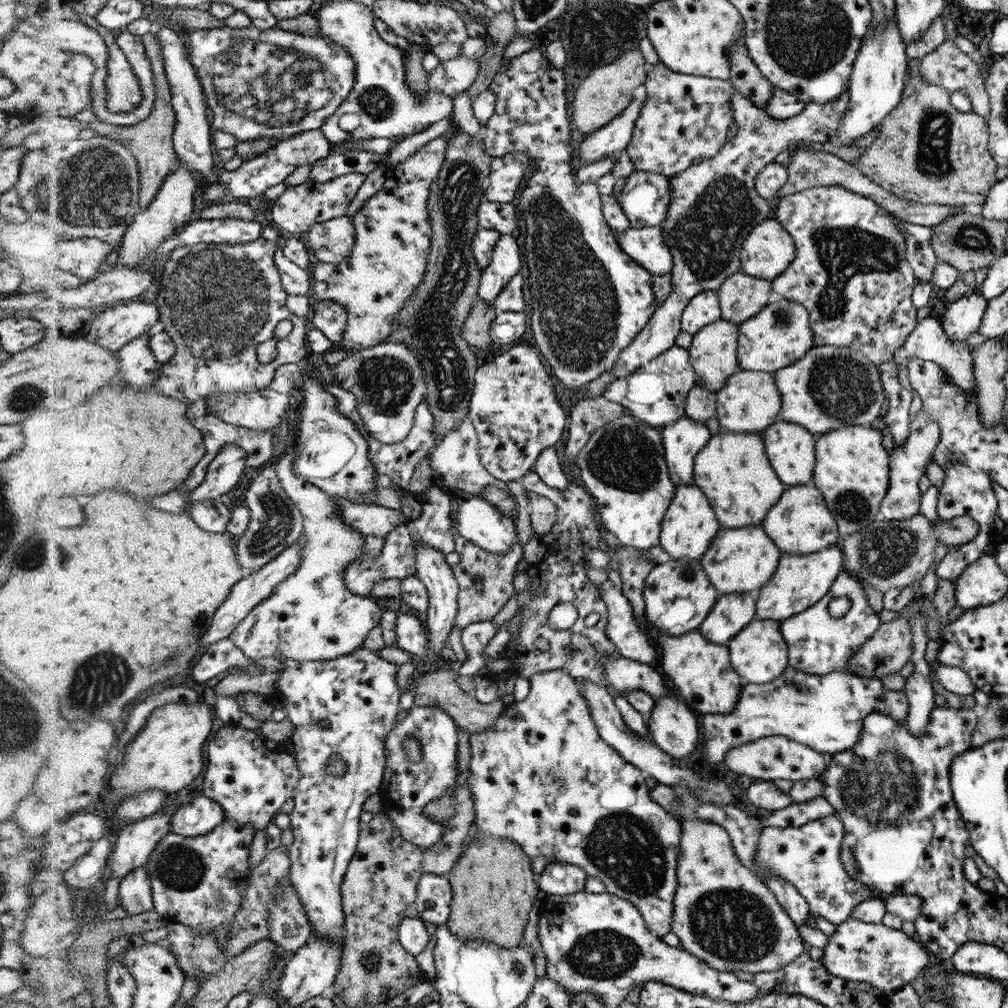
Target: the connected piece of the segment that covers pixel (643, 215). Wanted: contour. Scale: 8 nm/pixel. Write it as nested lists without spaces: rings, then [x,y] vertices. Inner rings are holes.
[[[634,170],[626,186],[617,196],[624,214],[632,228],[660,226],[665,220],[673,200],[672,177],[646,171]]]

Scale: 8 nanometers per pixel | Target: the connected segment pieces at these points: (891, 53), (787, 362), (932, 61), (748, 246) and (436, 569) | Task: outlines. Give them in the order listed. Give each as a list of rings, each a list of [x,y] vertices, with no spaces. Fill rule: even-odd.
[[[895,16],[883,29],[878,29],[875,33],[870,29],[863,48],[859,51],[859,58],[855,61],[854,72],[850,76],[851,82],[847,87],[850,105],[835,134],[840,138],[842,146],[854,146],[857,138],[878,128],[883,118],[896,108],[907,86],[909,60],[907,45],[900,34]]]
[[[776,296],[772,303],[748,321],[739,324],[738,359],[739,367],[774,373],[775,370],[794,365],[806,356],[815,340],[812,340],[811,319],[799,302]]]
[[[946,40],[940,44],[934,52],[930,52],[921,59],[921,75],[932,84],[943,86],[947,91],[955,93],[964,91],[971,100],[972,111],[980,117],[988,119],[991,113],[989,94],[986,92],[983,75],[979,67],[979,59],[969,57],[961,52],[952,40]]]
[[[768,219],[751,230],[743,242],[742,271],[756,278],[773,281],[795,260],[795,239],[778,219]]]
[[[417,540],[416,546],[418,568],[415,575],[426,584],[430,595],[430,608],[427,610],[424,621],[428,627],[428,634],[431,635],[431,650],[436,654],[436,652],[442,652],[447,647],[448,636],[455,626],[459,610],[459,581],[455,578],[454,570],[447,563],[443,551],[436,550],[434,546],[430,546],[427,542],[421,542],[421,540]]]

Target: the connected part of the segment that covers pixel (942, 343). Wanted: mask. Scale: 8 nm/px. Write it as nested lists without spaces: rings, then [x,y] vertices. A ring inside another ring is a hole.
[[[928,316],[918,322],[913,333],[907,338],[907,342],[896,350],[894,362],[898,366],[907,366],[910,358],[914,357],[935,362],[951,377],[952,383],[954,383],[956,387],[964,388],[966,393],[970,393],[975,384],[971,351],[972,348],[966,342],[950,340],[946,336],[940,320]]]

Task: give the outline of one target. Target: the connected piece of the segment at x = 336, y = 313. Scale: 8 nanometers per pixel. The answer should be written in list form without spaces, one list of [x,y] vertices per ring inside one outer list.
[[[316,299],[313,312],[312,326],[329,338],[334,347],[340,344],[347,328],[347,310],[337,302]]]

